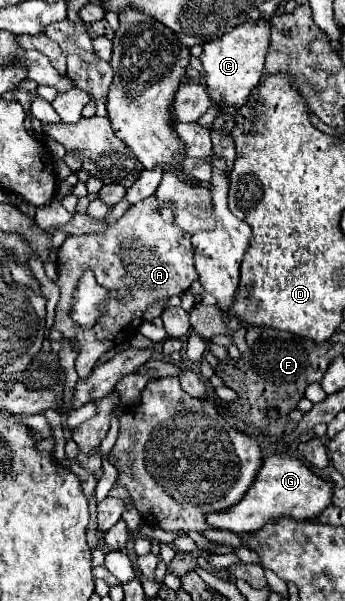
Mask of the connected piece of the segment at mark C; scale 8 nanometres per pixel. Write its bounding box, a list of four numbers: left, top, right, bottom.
[200,21,270,109]

